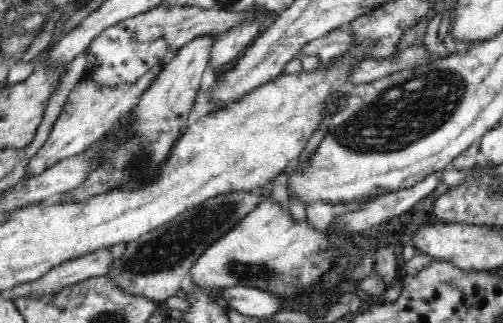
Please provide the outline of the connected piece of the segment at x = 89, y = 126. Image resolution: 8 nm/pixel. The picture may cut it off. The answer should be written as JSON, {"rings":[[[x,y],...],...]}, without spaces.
{"rings":[[[158,63],[146,75],[142,75],[136,83],[122,83],[116,87],[102,87],[93,79],[82,79],[68,97],[68,101],[56,119],[48,139],[40,147],[36,155],[26,165],[24,180],[41,175],[47,168],[53,167],[62,159],[85,152],[96,141],[101,140],[121,119],[127,118],[138,106],[148,86],[156,79],[164,65]]]}

